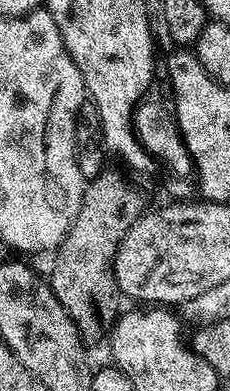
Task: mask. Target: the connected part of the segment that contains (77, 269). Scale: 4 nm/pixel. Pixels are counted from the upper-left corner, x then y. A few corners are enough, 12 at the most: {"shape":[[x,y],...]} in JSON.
{"shape":[[120,171],[85,186],[54,297],[85,341],[121,314],[114,270],[146,204]]}

